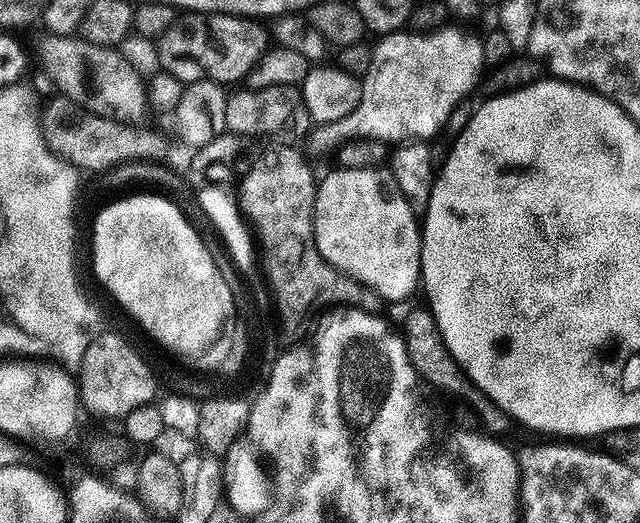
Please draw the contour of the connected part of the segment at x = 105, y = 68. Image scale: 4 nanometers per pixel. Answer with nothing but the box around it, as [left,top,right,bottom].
[37,31,147,122]

